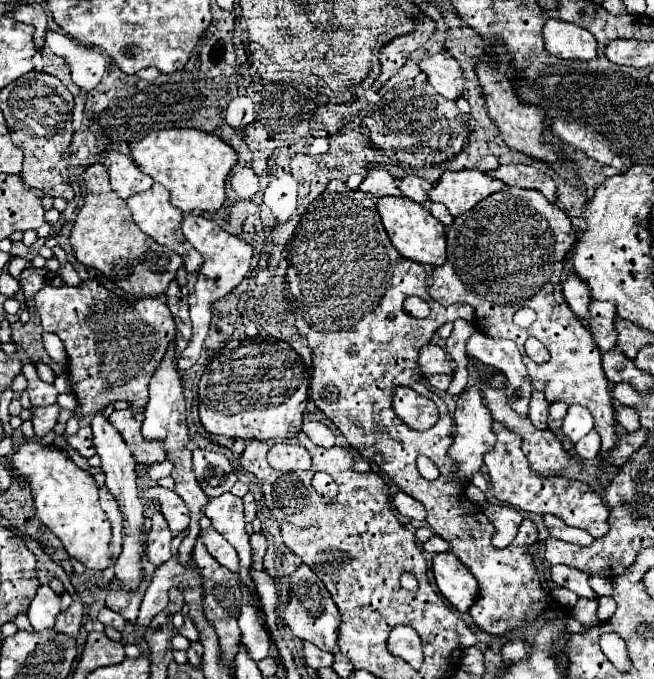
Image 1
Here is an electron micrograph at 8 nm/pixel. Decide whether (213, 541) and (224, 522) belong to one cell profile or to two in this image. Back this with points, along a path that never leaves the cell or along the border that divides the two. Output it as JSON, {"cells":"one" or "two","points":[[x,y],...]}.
{"cells":"two","points":[[212,526],[236,550],[239,559],[239,571],[237,574]]}

